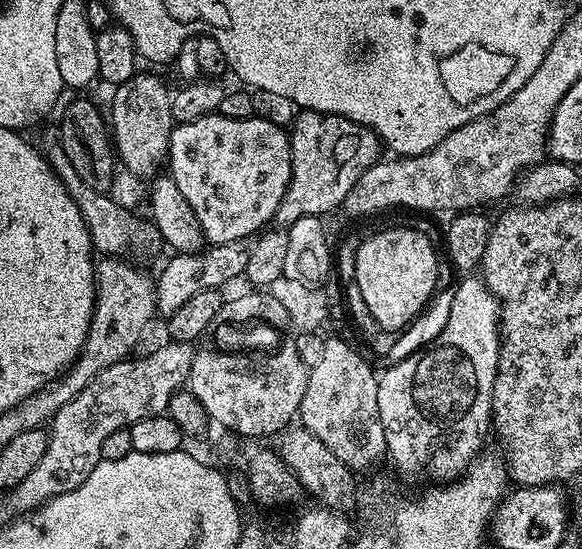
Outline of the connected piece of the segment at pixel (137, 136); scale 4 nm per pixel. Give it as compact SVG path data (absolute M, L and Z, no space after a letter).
M145 70L139 71L128 82L113 89L114 97L108 108L108 124L112 129L112 146L119 163L134 162L136 154L142 156L154 150L165 148L170 151L170 131L176 121L172 118L171 93L166 92L166 84L158 76Z

